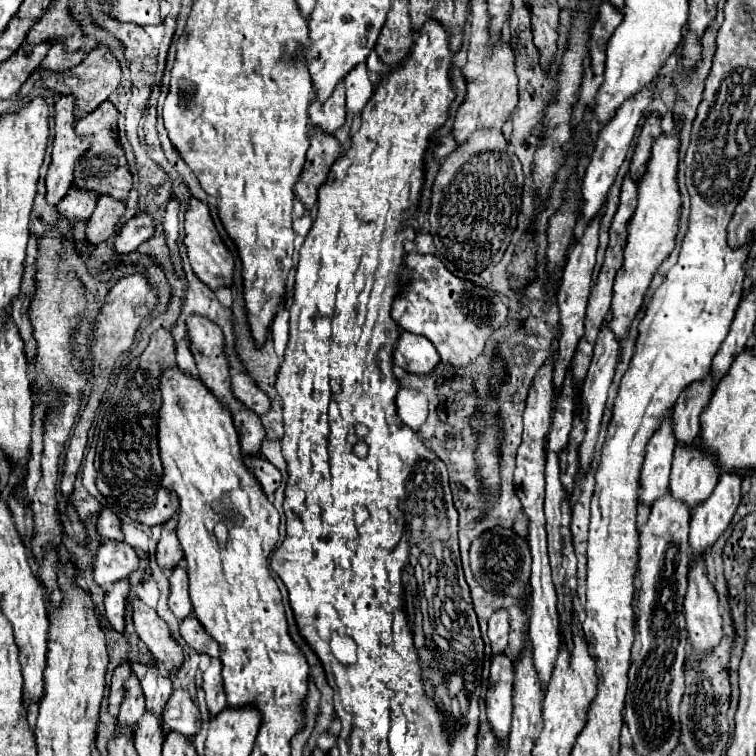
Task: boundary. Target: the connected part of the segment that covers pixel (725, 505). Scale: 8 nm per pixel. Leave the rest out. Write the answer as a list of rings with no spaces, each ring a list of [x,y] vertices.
[[[736,471],[722,473],[708,499],[694,505],[690,521],[692,553],[704,553],[724,533],[742,497],[742,475]]]

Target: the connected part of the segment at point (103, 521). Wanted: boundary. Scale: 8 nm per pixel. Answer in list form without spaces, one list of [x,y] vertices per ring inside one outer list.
[[[104,507],[98,517],[98,533],[102,539],[114,539],[114,541],[124,541],[122,533],[122,521],[116,517],[116,513],[110,507]]]

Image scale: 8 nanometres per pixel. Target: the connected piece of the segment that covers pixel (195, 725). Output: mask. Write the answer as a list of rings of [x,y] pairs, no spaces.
[[[186,691],[172,693],[170,701],[166,703],[166,711],[164,711],[162,721],[170,731],[178,731],[178,733],[186,735],[188,739],[194,737],[202,727],[200,711]]]

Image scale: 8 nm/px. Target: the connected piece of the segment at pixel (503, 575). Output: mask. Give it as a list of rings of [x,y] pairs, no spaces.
[[[502,525],[482,531],[482,535],[470,543],[470,569],[474,579],[492,595],[518,599],[522,609],[530,603],[530,563],[528,541],[516,535],[514,529],[506,529]]]

